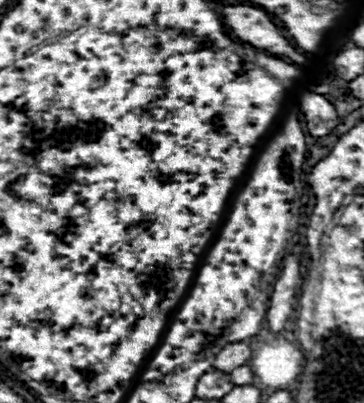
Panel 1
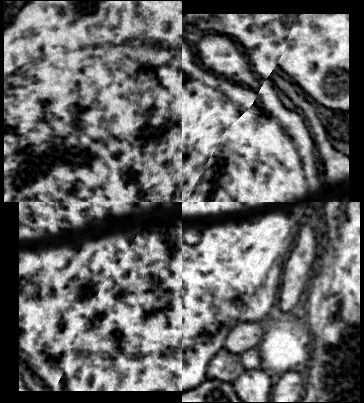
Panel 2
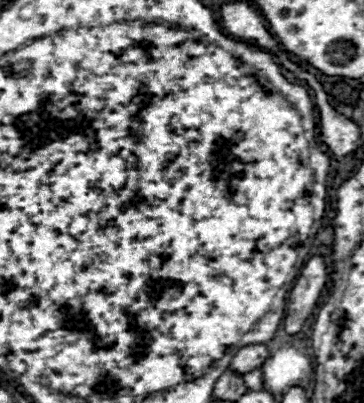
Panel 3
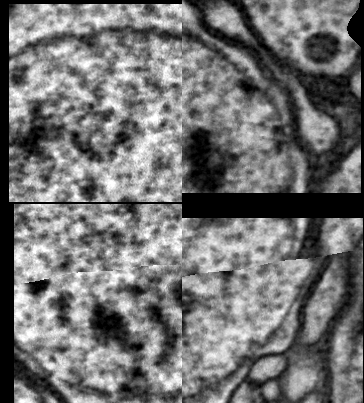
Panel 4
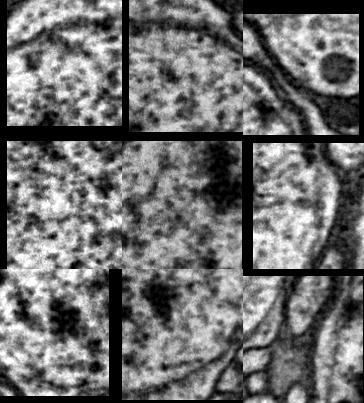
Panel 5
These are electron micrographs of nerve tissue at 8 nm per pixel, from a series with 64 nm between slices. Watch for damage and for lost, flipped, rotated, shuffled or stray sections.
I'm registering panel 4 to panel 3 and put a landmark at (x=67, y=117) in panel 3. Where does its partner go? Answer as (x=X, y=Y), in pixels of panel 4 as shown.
(x=59, y=124)

